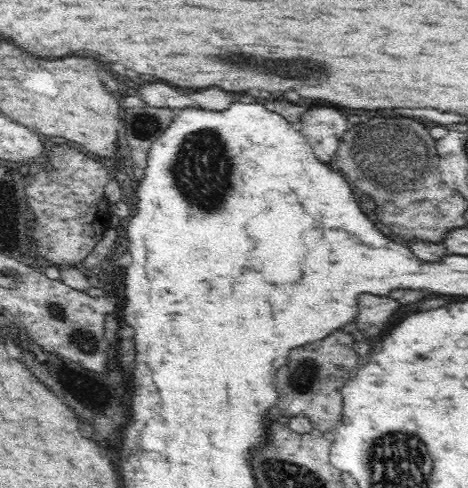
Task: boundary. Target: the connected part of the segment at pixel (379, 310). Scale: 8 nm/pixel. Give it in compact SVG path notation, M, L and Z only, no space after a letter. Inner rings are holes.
M364 294L360 298L360 318L358 328L364 336L376 336L386 326L386 320L400 308L400 304L392 298L378 298L372 294Z

